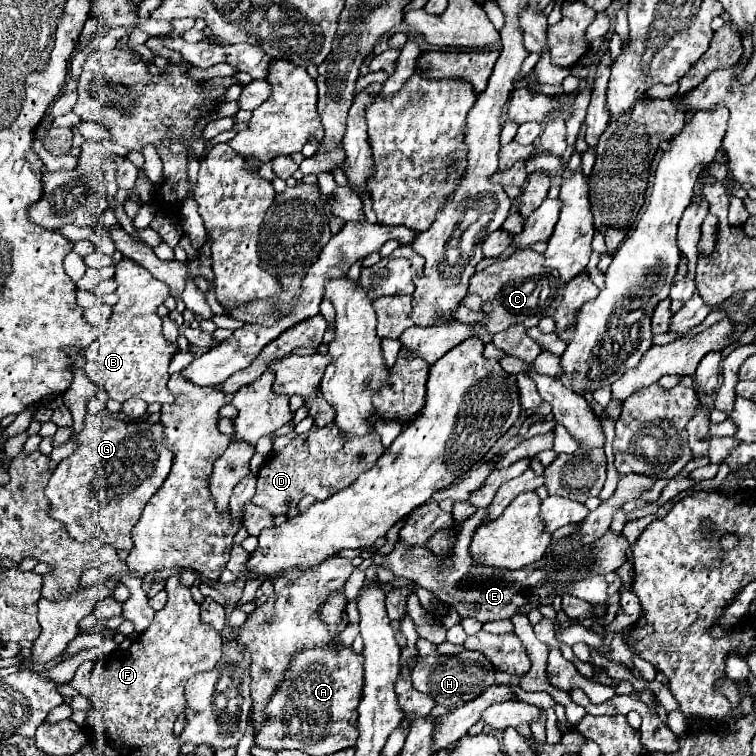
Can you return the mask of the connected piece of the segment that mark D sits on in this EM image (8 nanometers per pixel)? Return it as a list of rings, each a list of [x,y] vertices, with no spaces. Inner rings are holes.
[[[314,425],[308,433],[296,435],[286,447],[262,463],[258,469],[252,503],[268,509],[272,515],[284,515],[290,507],[296,507],[304,495],[312,495],[318,501],[328,499],[338,493],[338,489],[346,489],[350,483],[354,483],[360,473],[374,467],[382,453],[384,447],[376,433],[370,433],[370,437],[350,437],[350,441],[342,441],[342,431],[338,425]]]

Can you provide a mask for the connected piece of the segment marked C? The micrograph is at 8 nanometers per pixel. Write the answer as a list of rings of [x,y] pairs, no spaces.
[[[524,249],[524,251],[516,251],[506,259],[494,261],[486,269],[476,271],[470,277],[468,295],[474,293],[482,299],[482,303],[490,301],[492,305],[488,311],[480,309],[484,313],[484,319],[480,321],[480,325],[486,327],[488,333],[494,335],[516,323],[522,323],[526,329],[536,327],[542,317],[550,315],[558,307],[558,301],[562,301],[564,283],[560,281],[558,271],[546,269],[542,263],[544,263],[544,257],[540,253],[532,249]]]

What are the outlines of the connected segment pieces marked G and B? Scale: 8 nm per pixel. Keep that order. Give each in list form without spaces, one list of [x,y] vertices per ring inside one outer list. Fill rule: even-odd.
[[[88,415],[78,435],[76,451],[52,473],[46,487],[50,517],[64,523],[76,541],[100,539],[114,549],[132,549],[132,527],[146,501],[168,477],[174,455],[162,445],[160,423],[126,423],[114,415]]]
[[[122,257],[116,265],[114,275],[118,289],[116,295],[120,297],[118,303],[112,307],[112,317],[108,321],[108,329],[104,335],[96,337],[88,349],[84,351],[84,367],[82,371],[90,377],[94,385],[100,385],[108,391],[110,399],[120,403],[128,401],[130,397],[138,397],[146,403],[174,403],[174,395],[168,391],[168,367],[178,351],[176,343],[170,343],[162,335],[162,321],[156,313],[158,305],[170,295],[168,285],[154,279],[152,273],[146,273],[138,263]]]

